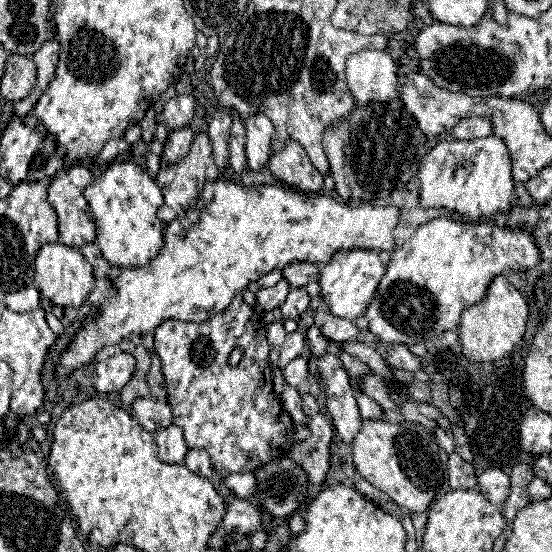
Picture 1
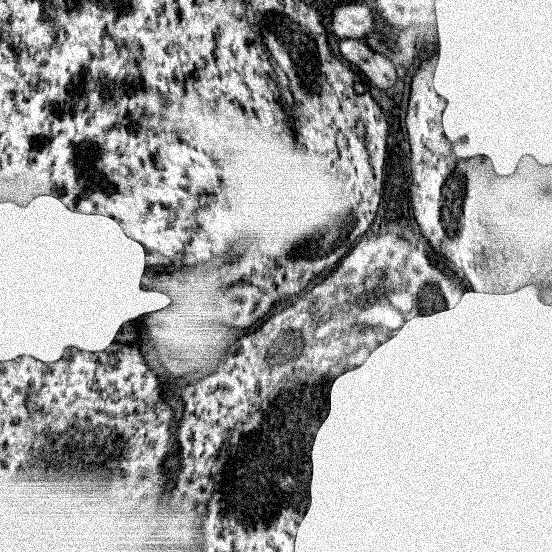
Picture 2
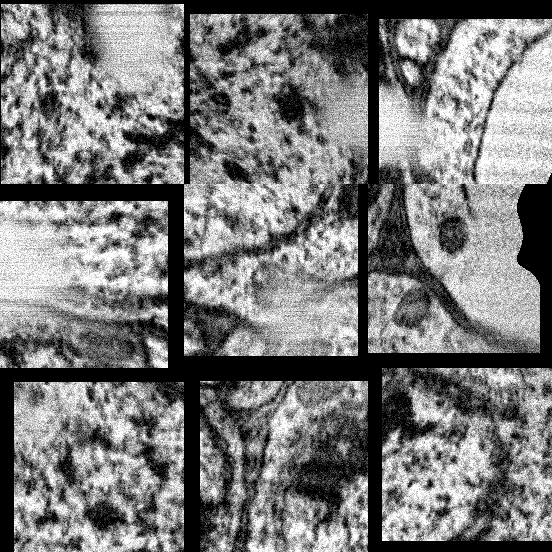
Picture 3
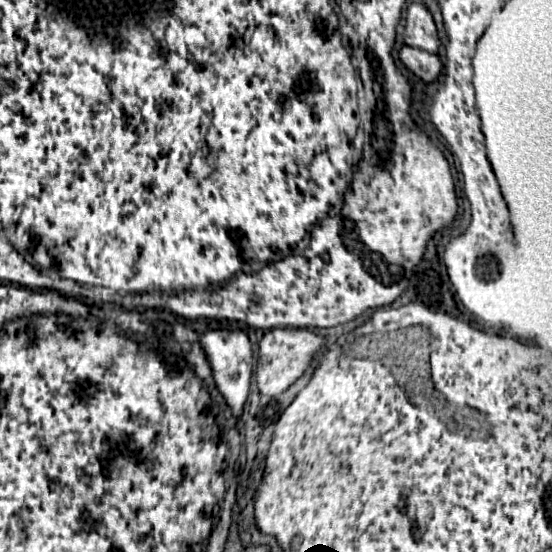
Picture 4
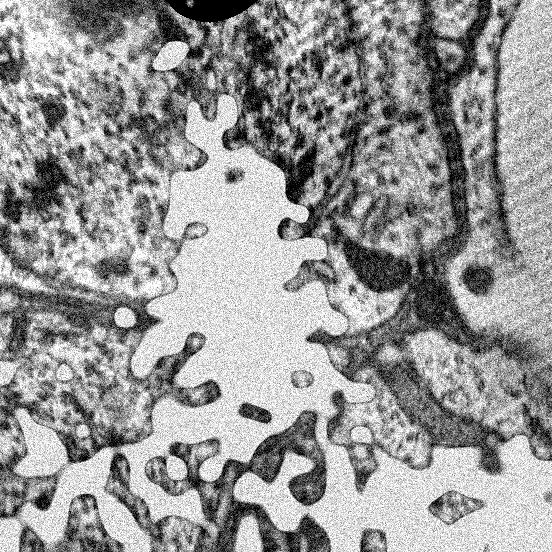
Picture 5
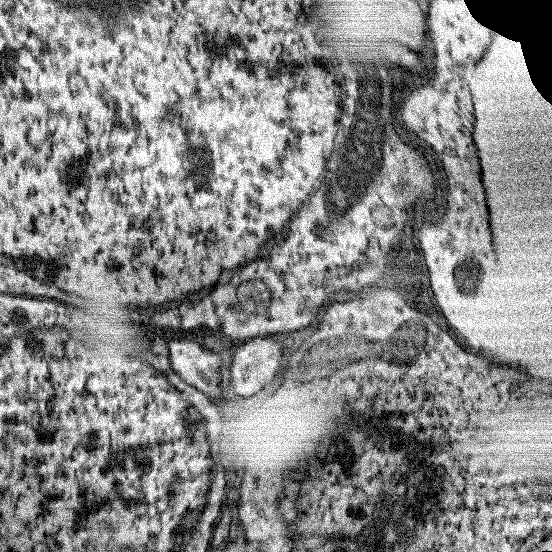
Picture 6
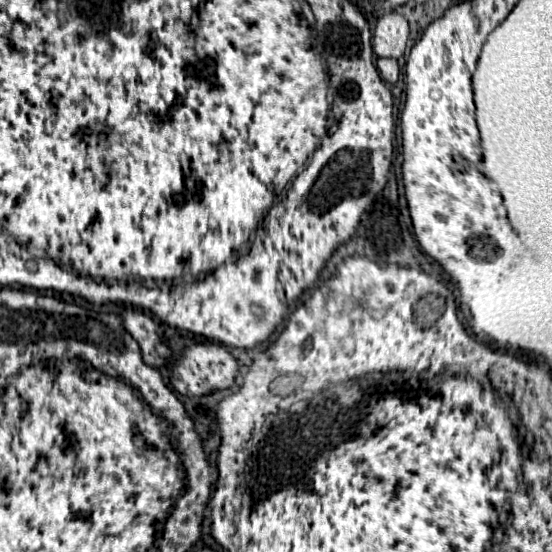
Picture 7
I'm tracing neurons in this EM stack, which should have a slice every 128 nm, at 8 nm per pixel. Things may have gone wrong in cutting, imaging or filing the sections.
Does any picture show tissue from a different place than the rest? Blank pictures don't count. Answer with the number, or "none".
1

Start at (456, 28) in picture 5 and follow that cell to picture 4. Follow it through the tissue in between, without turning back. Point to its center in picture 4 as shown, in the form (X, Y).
(420, 30)

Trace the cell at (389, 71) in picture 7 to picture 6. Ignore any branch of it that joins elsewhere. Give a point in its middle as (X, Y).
(400, 56)

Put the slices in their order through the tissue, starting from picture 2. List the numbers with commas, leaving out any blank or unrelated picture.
2, 7, 3, 6, 4, 5

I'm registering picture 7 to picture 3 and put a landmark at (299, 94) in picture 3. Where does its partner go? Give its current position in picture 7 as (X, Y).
(301, 72)

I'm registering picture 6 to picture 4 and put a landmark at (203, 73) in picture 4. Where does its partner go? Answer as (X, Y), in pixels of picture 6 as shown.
(199, 65)

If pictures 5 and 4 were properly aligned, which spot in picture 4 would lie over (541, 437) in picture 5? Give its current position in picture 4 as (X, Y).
(548, 421)

